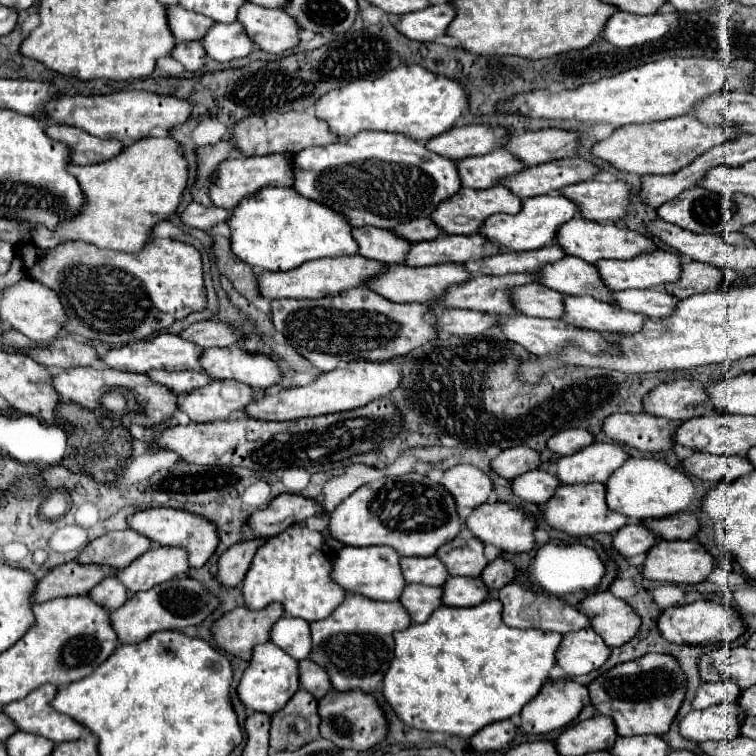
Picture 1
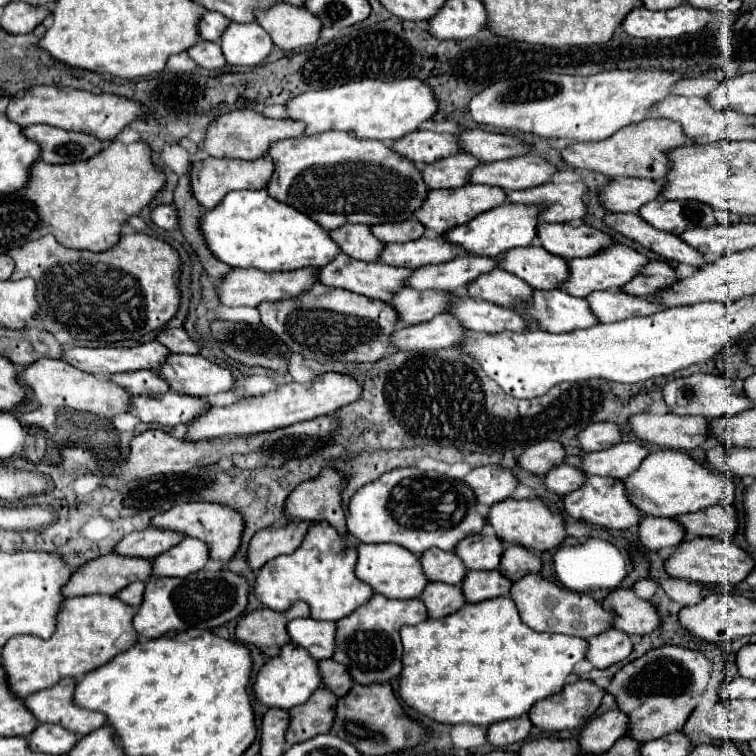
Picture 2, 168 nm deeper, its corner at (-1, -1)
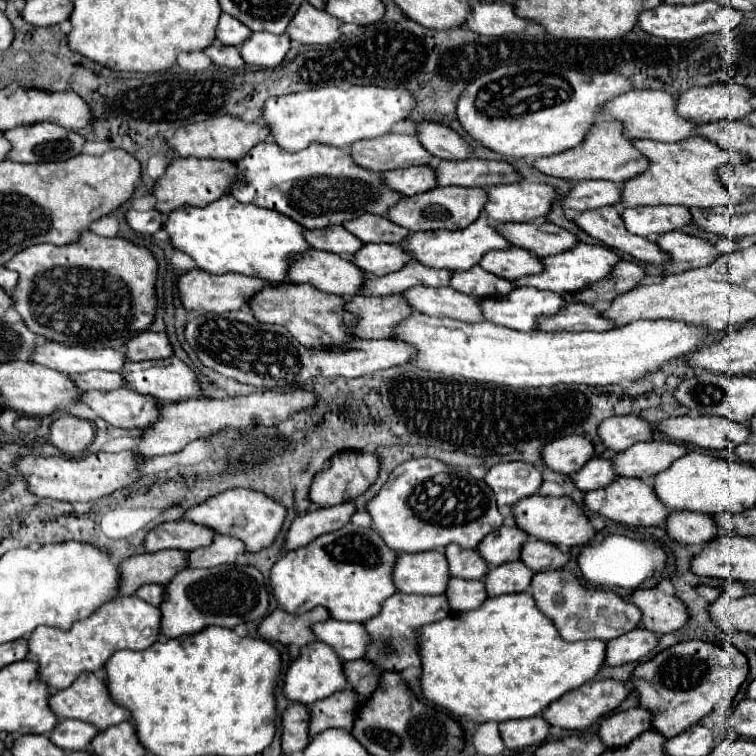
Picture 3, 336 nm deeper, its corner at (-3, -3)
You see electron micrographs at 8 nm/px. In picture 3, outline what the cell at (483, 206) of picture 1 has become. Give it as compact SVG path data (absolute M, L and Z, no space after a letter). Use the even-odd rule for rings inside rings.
M437 186L429 192L423 194L415 194L411 198L403 198L397 206L391 208L389 218L399 224L405 226L411 232L419 232L419 230L459 230L469 226L475 218L481 216L483 212L483 204L487 204L487 190L485 188L461 188L461 186Z

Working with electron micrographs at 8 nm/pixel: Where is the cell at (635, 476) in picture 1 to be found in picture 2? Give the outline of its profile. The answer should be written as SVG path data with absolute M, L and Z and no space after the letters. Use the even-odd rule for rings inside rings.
M659 450L649 454L641 462L639 470L635 470L625 480L625 486L631 502L639 506L639 510L643 510L647 516L681 516L719 502L733 504L735 500L735 484L729 474L717 474L681 450Z

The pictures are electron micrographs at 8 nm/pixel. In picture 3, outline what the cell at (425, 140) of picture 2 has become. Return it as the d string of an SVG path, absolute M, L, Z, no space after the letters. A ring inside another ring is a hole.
M385 134L373 140L359 140L351 146L351 156L363 168L377 172L429 164L433 156L419 144L417 136Z

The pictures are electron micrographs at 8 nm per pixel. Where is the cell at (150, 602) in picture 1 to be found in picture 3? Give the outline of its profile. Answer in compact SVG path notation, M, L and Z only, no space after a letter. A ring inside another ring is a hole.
M223 564L209 570L191 570L185 568L183 572L177 572L169 584L165 584L165 596L163 604L159 604L161 610L161 634L165 638L179 638L183 634L195 634L207 626L223 626L223 628L235 628L243 622L255 622L265 616L269 608L269 586L261 572L247 564Z

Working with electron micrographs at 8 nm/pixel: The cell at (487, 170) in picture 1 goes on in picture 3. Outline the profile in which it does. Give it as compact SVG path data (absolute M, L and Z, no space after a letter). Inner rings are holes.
M413 166L413 168L403 168L403 170L389 170L389 172L383 172L383 178L393 190L403 192L405 196L415 196L415 194L437 188L437 176L435 176L433 166Z

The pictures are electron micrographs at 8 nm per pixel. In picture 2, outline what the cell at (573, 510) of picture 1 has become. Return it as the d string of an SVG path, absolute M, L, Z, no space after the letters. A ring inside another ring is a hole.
M587 476L585 484L565 496L565 512L573 518L599 524L607 530L627 530L631 526L637 526L643 518L643 512L631 504L625 492L625 482L617 478L603 478L603 476Z

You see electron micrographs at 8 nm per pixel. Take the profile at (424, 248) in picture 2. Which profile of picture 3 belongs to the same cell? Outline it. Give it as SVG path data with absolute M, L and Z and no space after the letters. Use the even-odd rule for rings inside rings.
M365 244L355 256L353 262L367 274L385 276L387 272L397 272L403 264L413 262L411 252L395 244Z

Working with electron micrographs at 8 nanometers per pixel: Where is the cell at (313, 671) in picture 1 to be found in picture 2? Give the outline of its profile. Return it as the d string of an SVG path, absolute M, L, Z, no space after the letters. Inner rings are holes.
M321 660L319 668L323 674L323 686L331 688L337 696L345 696L353 688L353 678L343 664L333 660Z

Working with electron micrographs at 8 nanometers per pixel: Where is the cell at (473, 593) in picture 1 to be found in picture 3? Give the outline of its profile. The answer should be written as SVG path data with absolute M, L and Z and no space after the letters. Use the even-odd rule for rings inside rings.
M507 562L497 568L489 568L485 574L485 590L487 596L501 596L513 592L527 592L531 584L533 572L523 566L523 562Z

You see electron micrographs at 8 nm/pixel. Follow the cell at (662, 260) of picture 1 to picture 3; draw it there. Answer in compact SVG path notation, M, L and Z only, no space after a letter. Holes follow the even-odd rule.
M577 244L575 248L561 252L559 256L543 258L545 270L541 274L519 278L519 280L515 280L515 284L559 292L561 296L577 294L577 292L581 292L581 288L589 288L591 284L597 284L599 280L605 280L607 276L611 276L615 264L619 264L619 262L621 262L621 258L611 248L607 248L603 244Z

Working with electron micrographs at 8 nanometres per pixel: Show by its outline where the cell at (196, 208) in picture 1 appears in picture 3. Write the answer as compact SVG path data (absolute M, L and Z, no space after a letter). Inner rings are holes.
M129 210L127 212L127 222L135 232L143 232L143 234L155 234L163 228L163 220L165 216L157 210L149 210L149 212L137 212L137 210Z

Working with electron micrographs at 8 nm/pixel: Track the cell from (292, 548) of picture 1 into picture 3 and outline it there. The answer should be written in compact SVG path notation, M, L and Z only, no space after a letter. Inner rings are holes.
M345 524L305 548L283 554L271 568L271 590L285 612L295 614L325 606L335 620L365 622L379 612L385 598L397 592L391 580L395 554L371 528Z

